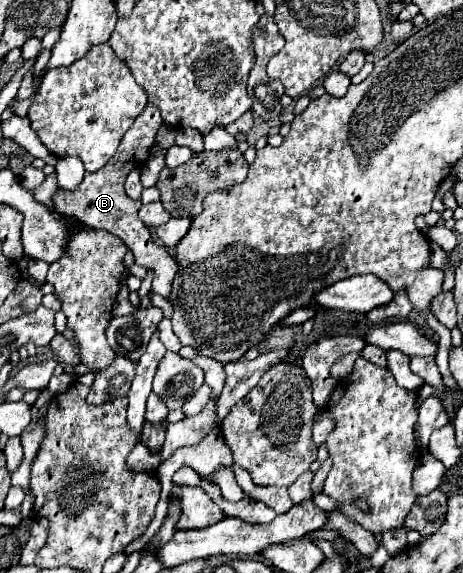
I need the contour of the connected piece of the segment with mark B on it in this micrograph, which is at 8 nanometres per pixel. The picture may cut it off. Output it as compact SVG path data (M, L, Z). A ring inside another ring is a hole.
M148 105L142 115L134 121L134 125L126 131L126 135L120 141L120 147L116 151L116 157L112 157L112 161L108 161L108 165L104 165L102 169L98 169L96 173L86 173L84 181L80 183L80 187L76 191L66 191L66 189L58 189L54 195L54 209L60 215L68 215L74 219L80 219L82 223L88 223L96 229L104 229L116 237L120 237L124 241L124 245L134 253L136 265L142 265L146 269L150 269L154 273L154 281L152 281L152 291L162 295L164 299L172 301L172 281L178 273L178 265L174 261L174 257L168 253L166 247L158 245L152 239L150 229L140 221L138 217L138 209L142 207L140 201L132 201L126 191L124 191L124 181L128 177L128 173L132 169L136 169L138 165L144 165L148 155L150 155L150 147L154 145L154 137L156 131L162 125L162 117L160 117L160 109L156 109L154 105Z

